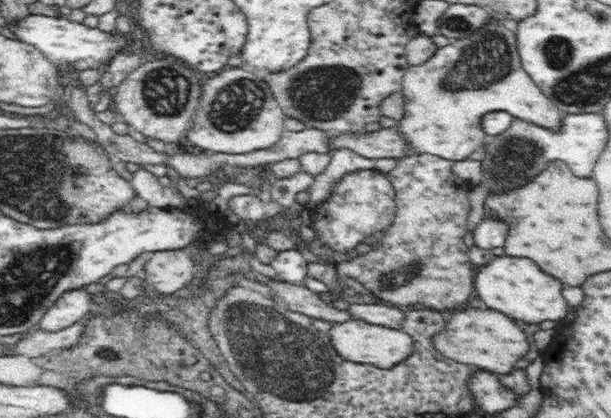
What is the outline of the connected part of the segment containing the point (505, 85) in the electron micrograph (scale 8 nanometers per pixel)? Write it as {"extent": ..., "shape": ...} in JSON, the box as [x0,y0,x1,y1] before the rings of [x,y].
{"extent":[396,18,565,161],"shape":[[[496,18],[472,35],[454,40],[451,45],[439,48],[424,64],[410,66],[402,75],[404,116],[396,120],[396,127],[410,151],[430,154],[452,161],[462,161],[486,141],[481,119],[492,111],[505,111],[514,118],[537,124],[539,127],[558,129],[565,114],[544,95],[544,92],[524,71],[517,49],[517,34],[504,25],[504,18]]]}

